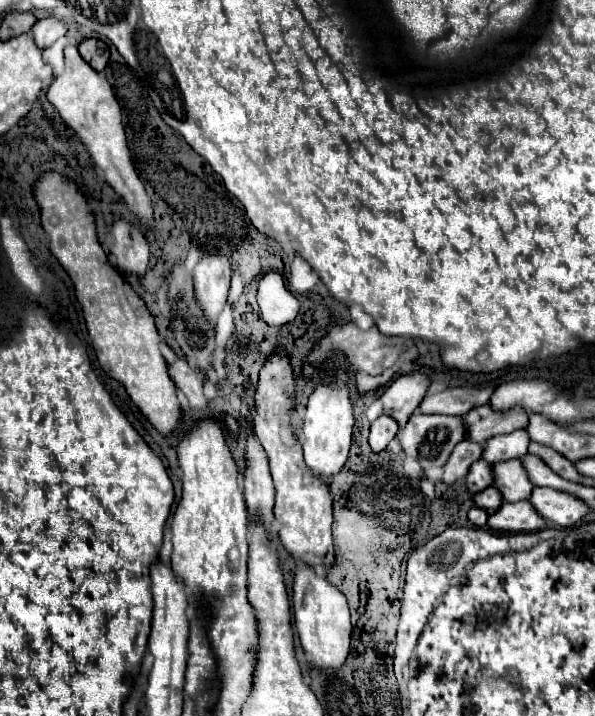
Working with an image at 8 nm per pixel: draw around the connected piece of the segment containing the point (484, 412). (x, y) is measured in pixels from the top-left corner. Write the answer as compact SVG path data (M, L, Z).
M488 404L486 406L474 406L474 410L464 414L466 440L484 444L492 436L510 434L514 430L524 428L526 422L528 422L528 414L522 408L512 408L510 412L498 414Z

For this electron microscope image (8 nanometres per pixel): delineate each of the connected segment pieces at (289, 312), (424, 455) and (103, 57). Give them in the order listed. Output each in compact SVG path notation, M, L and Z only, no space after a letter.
M268 272L258 286L258 304L264 322L280 327L296 318L300 304L286 288L282 274Z
M412 414L410 416L410 422L398 432L398 442L404 450L406 456L412 456L420 462L422 470L428 470L428 468L440 468L452 448L464 440L464 426L462 426L462 420L460 416L438 416L438 414Z
M86 38L78 44L78 50L80 50L80 56L94 68L94 70L102 70L110 58L108 54L108 46L102 42L102 40L96 40L96 38Z

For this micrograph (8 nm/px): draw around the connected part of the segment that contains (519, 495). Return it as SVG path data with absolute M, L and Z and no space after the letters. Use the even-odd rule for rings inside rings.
M512 458L510 462L496 462L492 464L492 474L494 474L492 486L500 490L504 502L518 502L530 498L534 486L528 480L520 460Z

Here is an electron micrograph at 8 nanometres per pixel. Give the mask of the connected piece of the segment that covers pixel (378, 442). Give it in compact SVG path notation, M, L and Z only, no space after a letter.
M382 414L370 426L370 438L368 438L370 448L374 452L382 452L386 448L386 444L396 436L396 432L398 432L398 424L390 416Z

